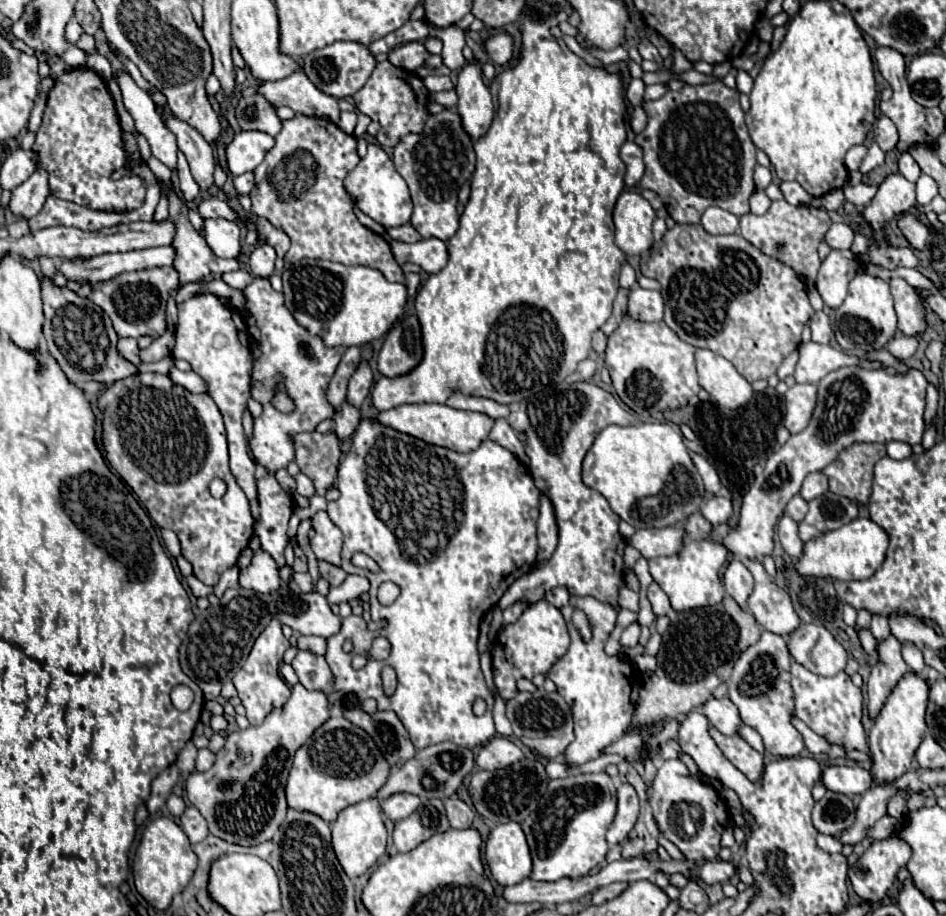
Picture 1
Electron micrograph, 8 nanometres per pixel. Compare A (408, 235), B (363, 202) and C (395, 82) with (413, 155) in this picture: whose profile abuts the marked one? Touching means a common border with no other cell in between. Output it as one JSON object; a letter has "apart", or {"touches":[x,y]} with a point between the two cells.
{"A":{"touches":[416,229]},"B":{"touches":[407,187]},"C":{"touches":[412,133]}}

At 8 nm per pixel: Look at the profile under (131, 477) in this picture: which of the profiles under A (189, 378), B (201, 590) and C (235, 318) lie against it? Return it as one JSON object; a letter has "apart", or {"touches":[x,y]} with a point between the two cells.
{"A":{"touches":[183,386]},"B":{"touches":[201,580]},"C":{"touches":[228,459]}}

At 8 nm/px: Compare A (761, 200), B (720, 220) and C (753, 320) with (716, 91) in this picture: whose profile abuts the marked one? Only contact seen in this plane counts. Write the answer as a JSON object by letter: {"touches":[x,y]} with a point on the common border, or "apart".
{"A":{"touches":[749,198]},"B":{"touches":[720,208]},"C":{"touches":[687,223]}}

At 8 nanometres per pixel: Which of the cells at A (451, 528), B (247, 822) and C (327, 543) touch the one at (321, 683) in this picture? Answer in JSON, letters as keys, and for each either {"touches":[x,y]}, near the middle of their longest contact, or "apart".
{"A":{"touches":[331,671]},"B":{"touches":[310,690]},"C":"apart"}

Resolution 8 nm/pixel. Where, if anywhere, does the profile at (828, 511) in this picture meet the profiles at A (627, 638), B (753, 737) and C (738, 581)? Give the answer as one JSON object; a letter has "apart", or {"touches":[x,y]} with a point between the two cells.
{"A":"apart","B":"apart","C":"apart"}

